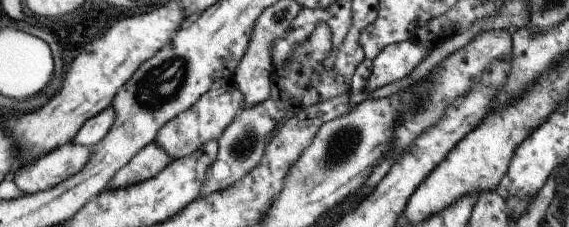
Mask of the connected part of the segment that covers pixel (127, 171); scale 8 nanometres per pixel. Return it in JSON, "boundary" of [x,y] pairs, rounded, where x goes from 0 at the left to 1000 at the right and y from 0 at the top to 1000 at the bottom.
{"boundary":[[[264,626],[241,665],[225,718],[207,744],[188,806],[186,828],[220,828],[264,789],[285,753],[301,705],[301,692],[293,687],[293,674],[285,665],[278,634]]]}

